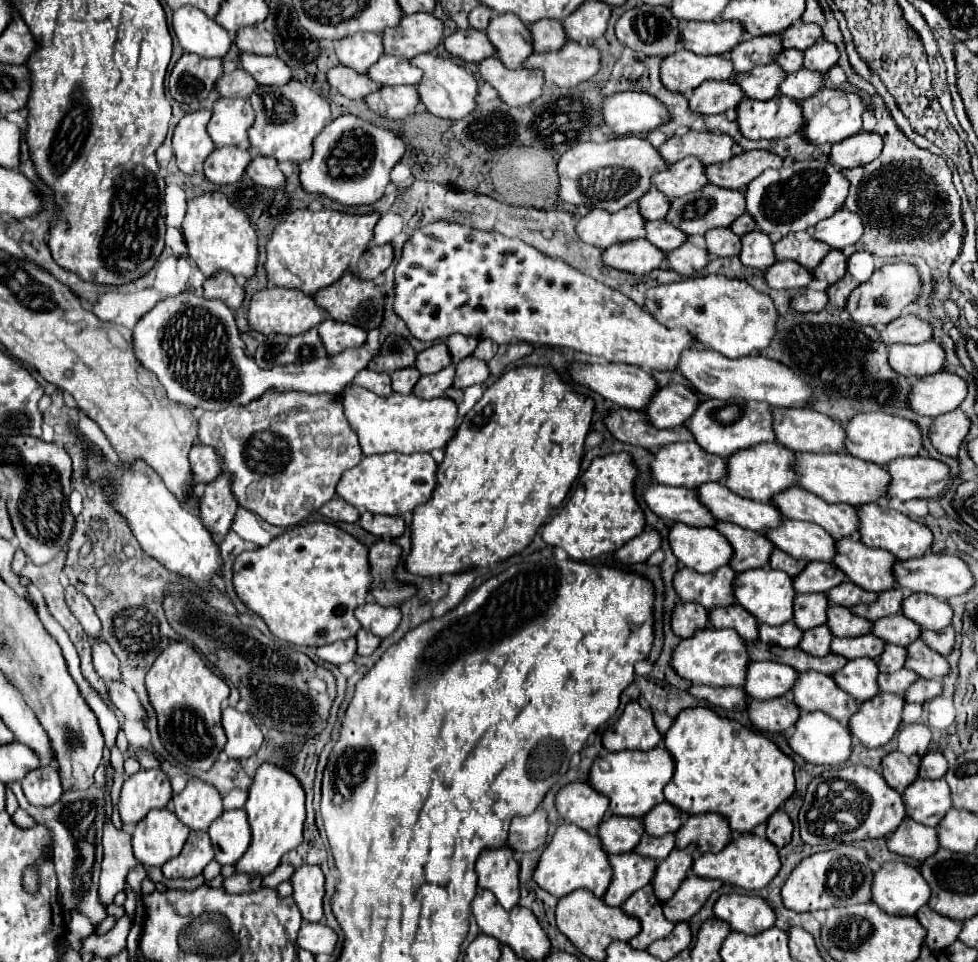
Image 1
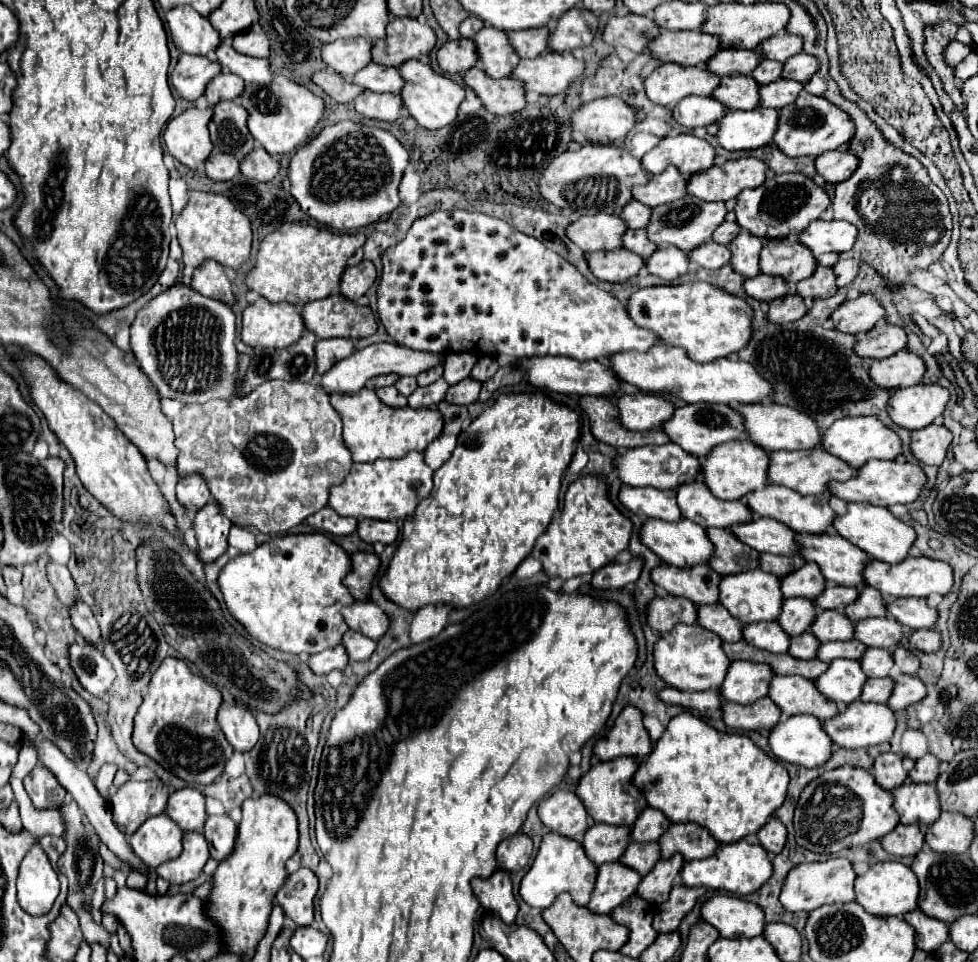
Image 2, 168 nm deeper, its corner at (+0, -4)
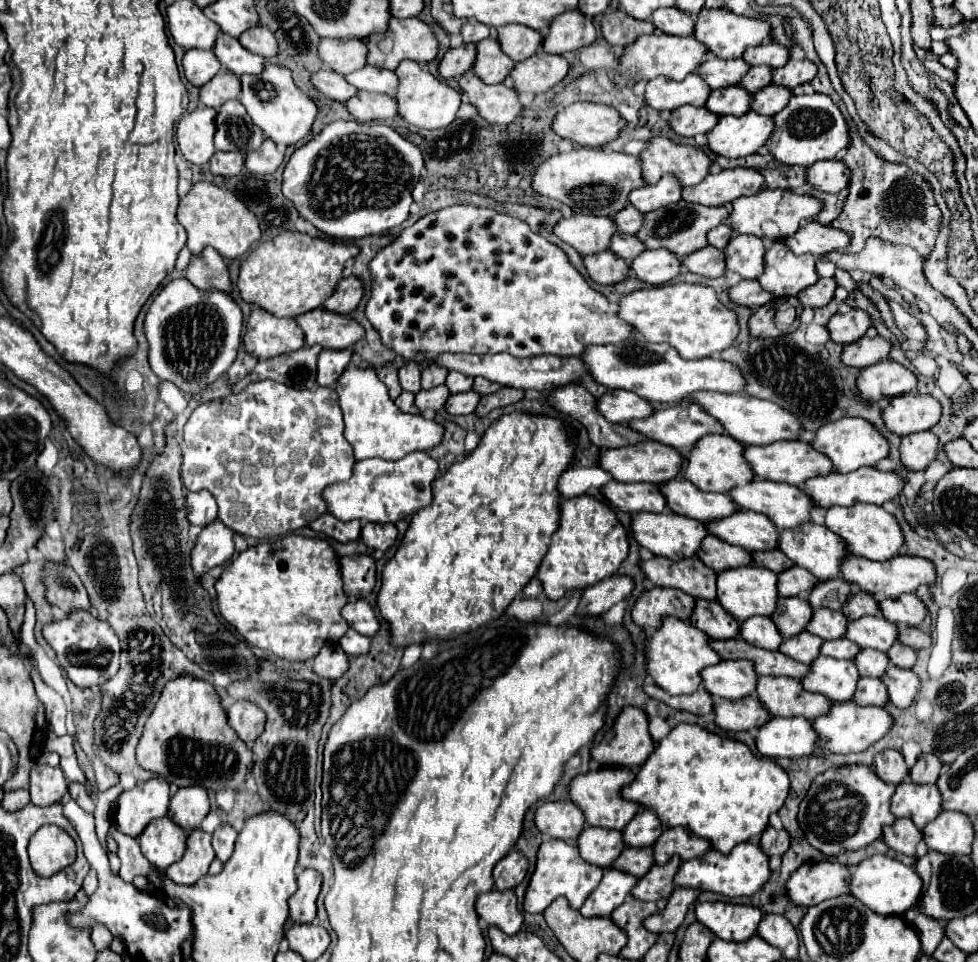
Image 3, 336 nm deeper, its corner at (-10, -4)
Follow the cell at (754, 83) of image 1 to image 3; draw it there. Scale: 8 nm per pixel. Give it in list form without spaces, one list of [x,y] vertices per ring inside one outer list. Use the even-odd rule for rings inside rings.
[[[739,85],[715,89],[711,91],[705,109],[715,115],[745,115],[751,109],[751,93]]]

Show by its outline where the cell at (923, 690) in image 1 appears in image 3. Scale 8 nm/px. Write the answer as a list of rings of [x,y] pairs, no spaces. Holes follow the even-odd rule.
[[[887,667],[887,675],[883,675],[881,681],[887,687],[889,701],[899,709],[909,707],[919,691],[919,677],[909,669]]]

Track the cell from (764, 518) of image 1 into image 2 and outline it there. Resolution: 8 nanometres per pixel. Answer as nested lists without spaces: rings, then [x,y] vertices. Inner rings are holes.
[[[701,479],[683,483],[677,489],[677,503],[685,519],[699,523],[701,527],[733,527],[737,523],[751,523],[753,511],[747,503],[725,503],[717,499]]]

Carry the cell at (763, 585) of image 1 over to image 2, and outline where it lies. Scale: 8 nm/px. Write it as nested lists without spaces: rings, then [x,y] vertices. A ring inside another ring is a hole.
[[[761,569],[727,575],[719,587],[719,603],[727,607],[727,611],[737,617],[743,625],[759,623],[759,621],[777,621],[783,607],[783,593],[781,593],[781,579],[777,575],[769,575]]]

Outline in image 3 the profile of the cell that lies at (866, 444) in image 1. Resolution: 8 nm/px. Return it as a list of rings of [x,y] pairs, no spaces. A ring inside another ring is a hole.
[[[843,417],[835,423],[825,423],[823,427],[819,427],[819,431],[815,431],[815,439],[811,445],[815,445],[819,453],[823,453],[831,459],[833,469],[837,473],[849,473],[859,467],[875,465],[879,459],[887,457],[887,453],[889,453],[887,439],[871,423],[867,423],[865,419],[859,419],[859,417]]]

